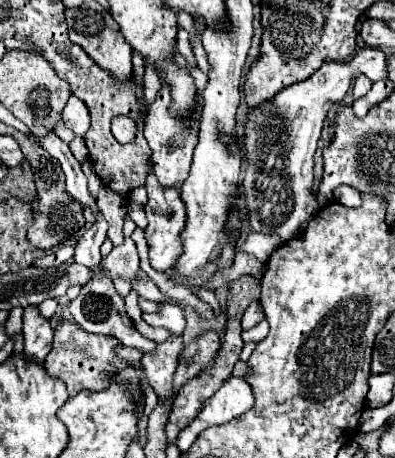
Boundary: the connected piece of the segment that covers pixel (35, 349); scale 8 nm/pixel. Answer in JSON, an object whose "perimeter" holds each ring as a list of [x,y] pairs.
{"perimeter":[[[30,305],[24,309],[24,355],[30,361],[44,363],[46,353],[50,353],[50,341],[52,341],[52,327],[50,319],[40,315],[38,305]]]}

